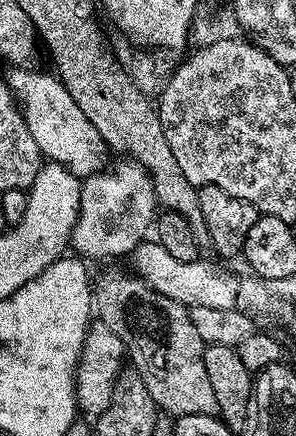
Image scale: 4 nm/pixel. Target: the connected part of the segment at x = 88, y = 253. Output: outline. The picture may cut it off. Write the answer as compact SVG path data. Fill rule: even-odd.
M116 160L119 161L115 165L110 165L111 172L94 172L81 183L81 206L70 247L76 248L80 252L76 253L88 261L107 260L110 256L126 257L148 239L157 219L157 201L149 174L135 160Z

